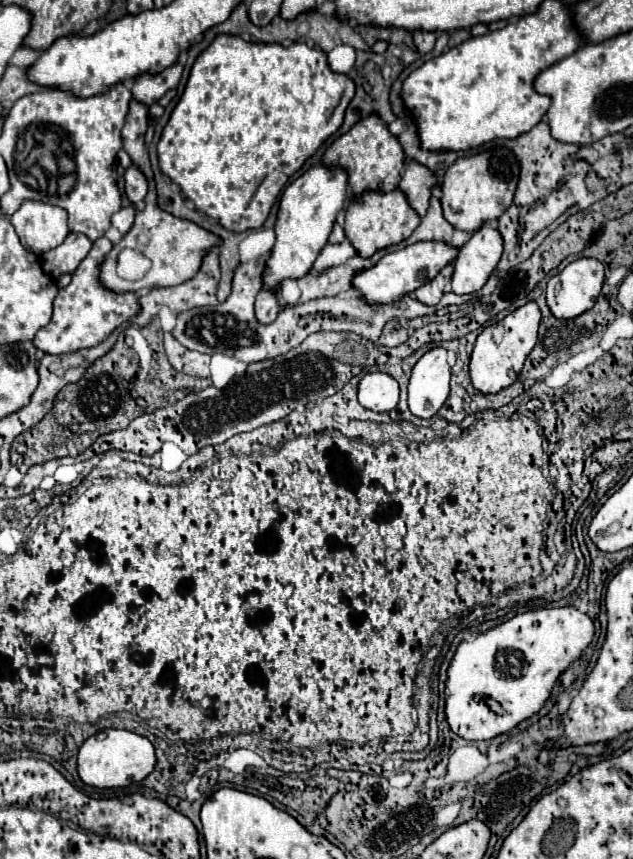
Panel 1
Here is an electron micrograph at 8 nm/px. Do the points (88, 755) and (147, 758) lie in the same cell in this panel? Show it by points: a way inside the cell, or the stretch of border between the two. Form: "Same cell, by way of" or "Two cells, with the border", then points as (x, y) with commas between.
Same cell, by way of (120, 758)

